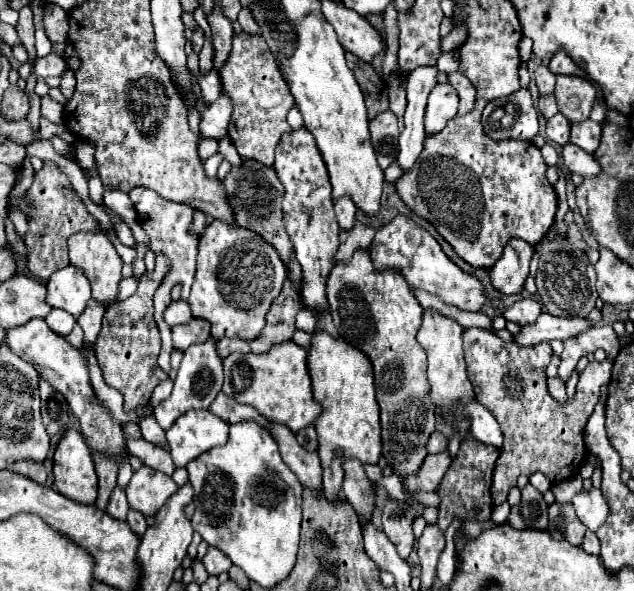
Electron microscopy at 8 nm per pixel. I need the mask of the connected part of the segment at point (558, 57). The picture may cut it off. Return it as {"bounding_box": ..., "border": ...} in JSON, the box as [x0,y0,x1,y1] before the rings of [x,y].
{"bounding_box":[548,50,600,91],"border":[[[559,50],[553,55],[548,68],[554,74],[576,75],[576,77],[588,79],[588,83],[592,83],[592,87],[594,87],[596,91],[600,91],[600,85],[598,85],[590,75],[586,75],[586,71],[582,71],[580,67],[576,67],[576,63],[574,63],[563,50]]]}

